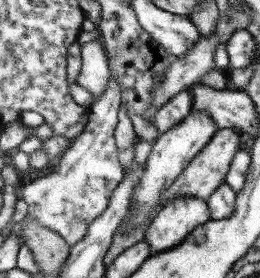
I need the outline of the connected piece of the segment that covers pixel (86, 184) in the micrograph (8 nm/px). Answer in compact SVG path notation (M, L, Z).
M112 72L107 91L90 107L87 127L72 140L61 156L58 168L18 188L19 198L27 203L28 213L34 215L40 224L60 233L72 247L88 234L92 222L106 212L112 195L125 179L126 172L116 140L121 90Z

